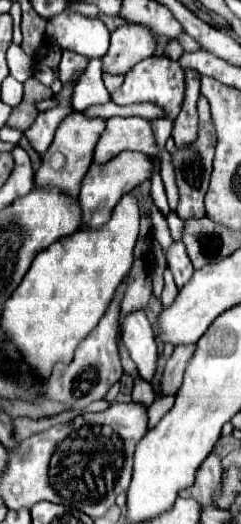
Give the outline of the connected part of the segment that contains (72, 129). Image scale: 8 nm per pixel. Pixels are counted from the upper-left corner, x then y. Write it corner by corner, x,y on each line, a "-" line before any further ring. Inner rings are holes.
79,112
67,116
63,120
61,128
55,132
53,142
47,148
45,156
43,156
39,170
35,172
35,186
37,188
51,186
51,188
57,188
65,196
71,196
71,198
77,196
81,178
87,174
87,170
91,166
93,148
95,148
95,144
99,140
99,134
103,132
103,126
105,126
105,120
101,120
101,118
89,120
87,116
83,116
-
53,154
55,154
55,160
53,160

